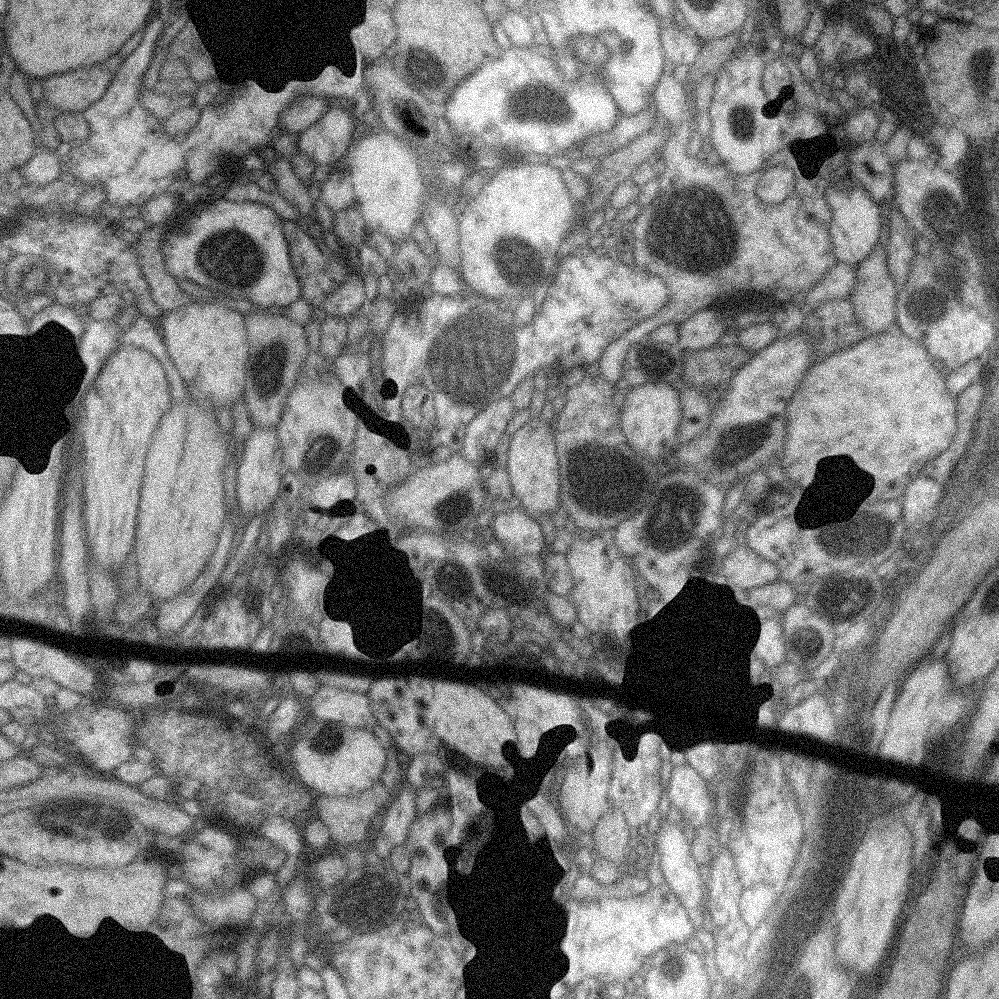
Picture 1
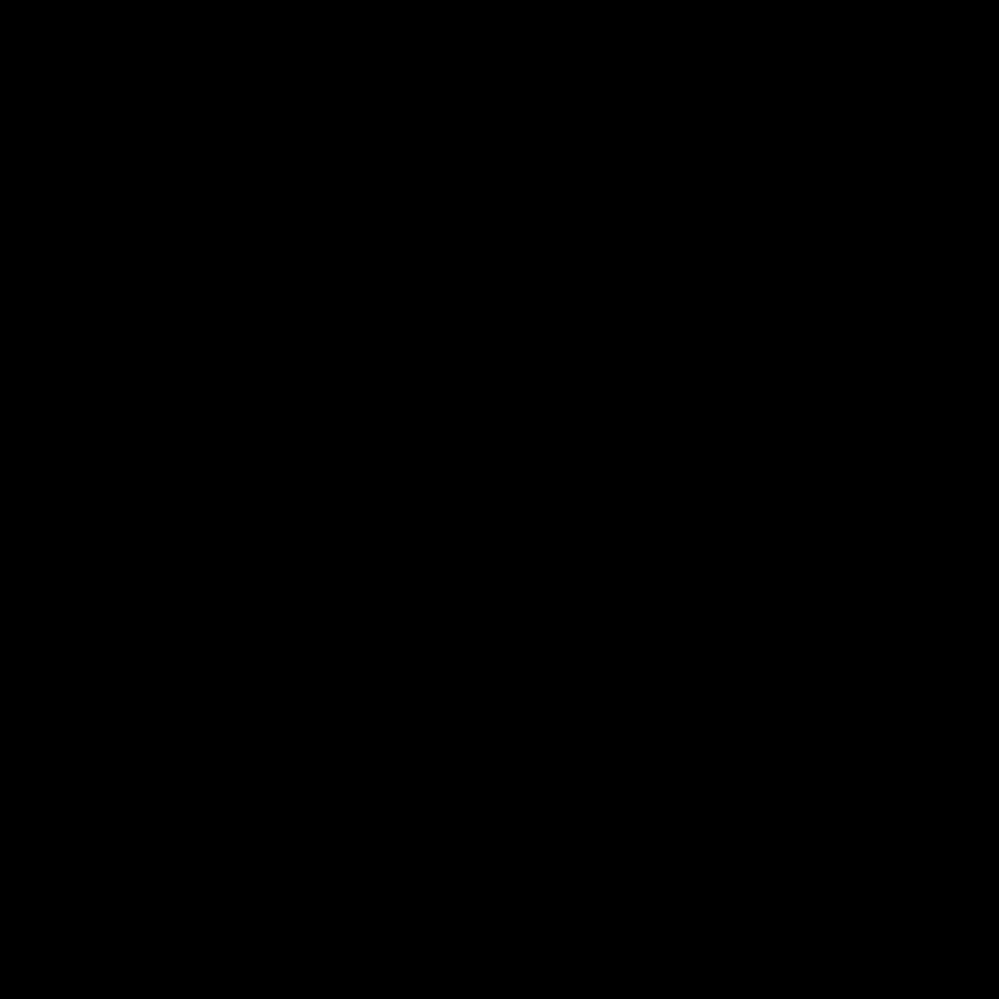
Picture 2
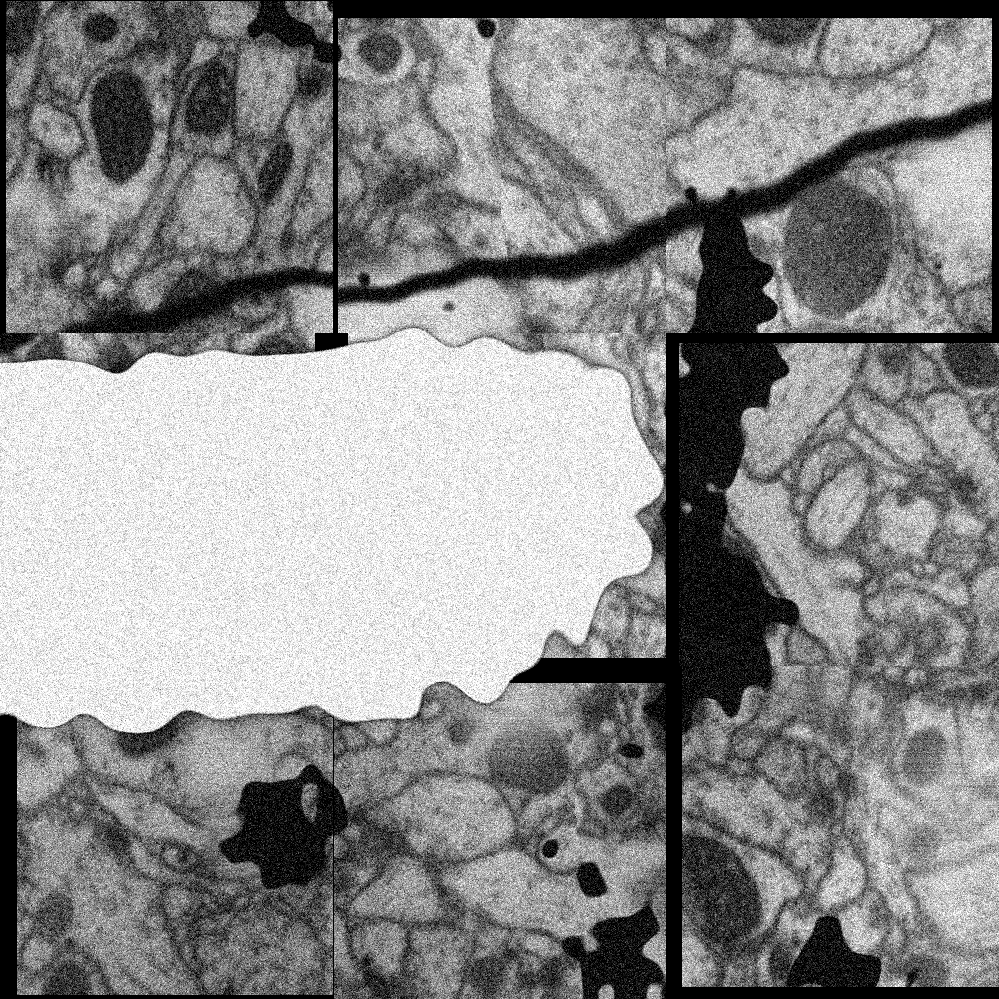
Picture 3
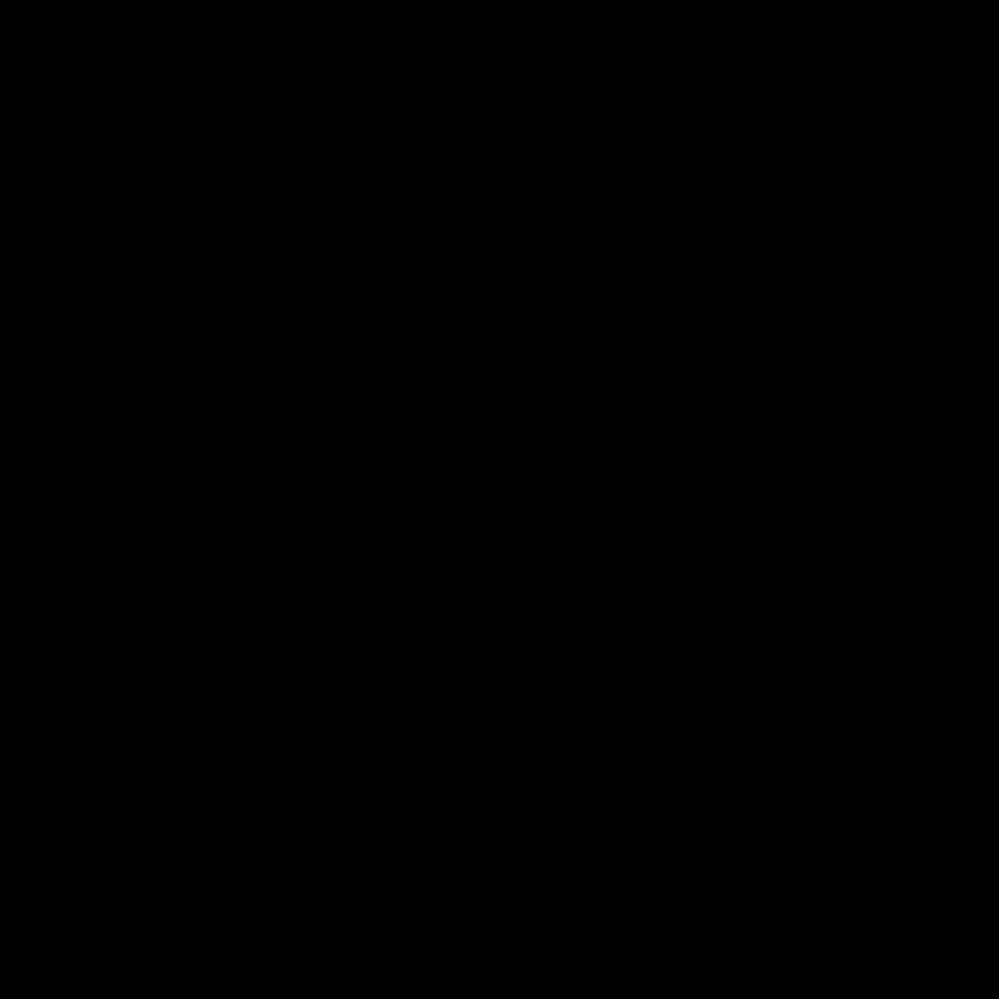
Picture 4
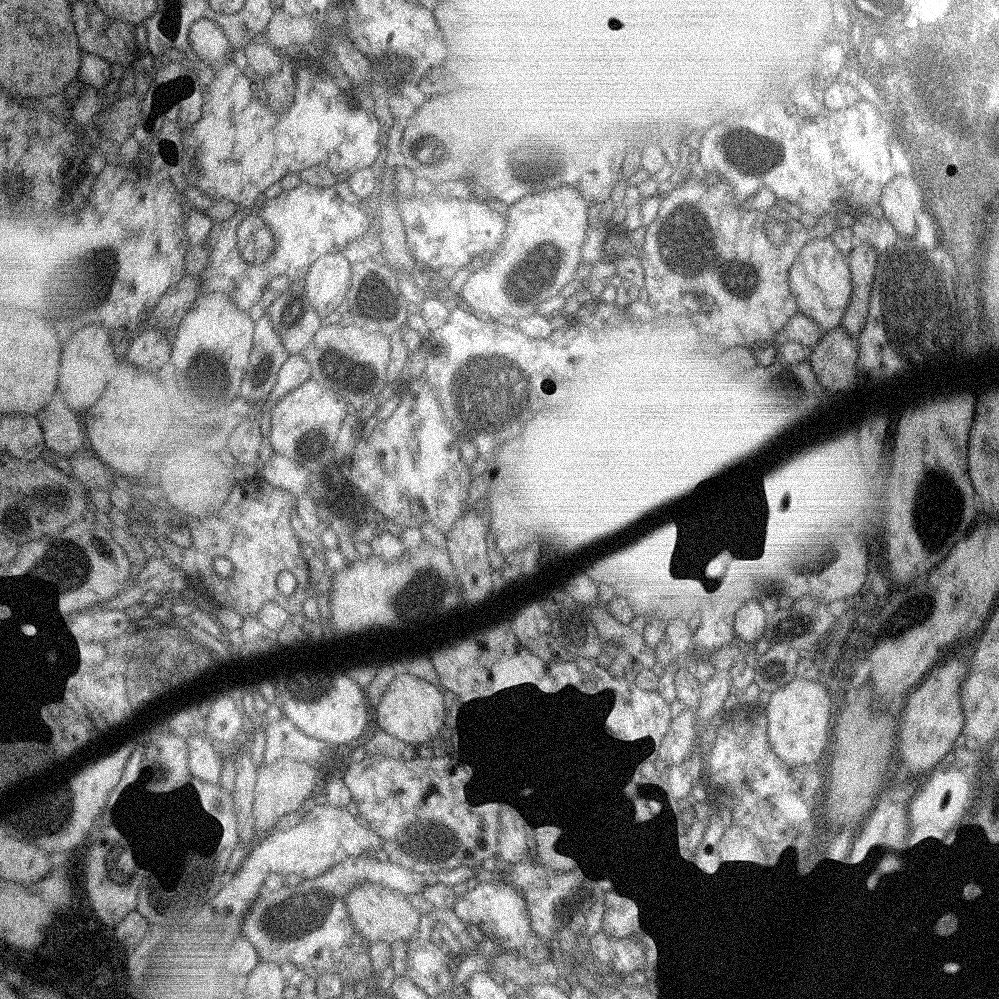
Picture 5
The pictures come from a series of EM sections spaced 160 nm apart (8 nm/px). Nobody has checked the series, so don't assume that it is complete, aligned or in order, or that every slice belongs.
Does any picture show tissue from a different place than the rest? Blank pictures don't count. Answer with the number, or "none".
3

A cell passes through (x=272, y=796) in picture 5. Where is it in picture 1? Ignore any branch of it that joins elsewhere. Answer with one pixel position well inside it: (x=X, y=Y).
(x=348, y=817)

